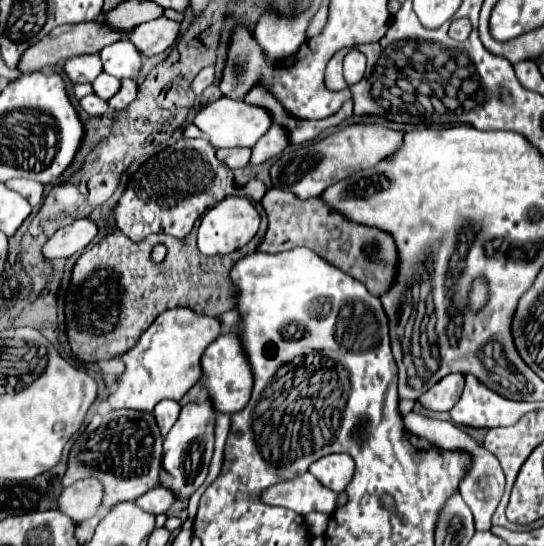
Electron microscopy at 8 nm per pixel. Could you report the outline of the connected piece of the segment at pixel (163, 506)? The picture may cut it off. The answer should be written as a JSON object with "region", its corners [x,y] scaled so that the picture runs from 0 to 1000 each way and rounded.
{"region":[[[290,890],[268,905],[261,905],[257,912],[250,912],[250,923],[261,927],[265,934],[276,934],[279,941],[301,941],[320,919],[327,919],[327,908],[301,890]]]}

